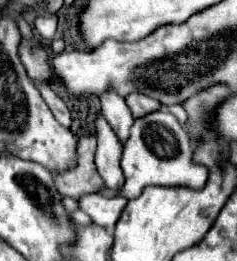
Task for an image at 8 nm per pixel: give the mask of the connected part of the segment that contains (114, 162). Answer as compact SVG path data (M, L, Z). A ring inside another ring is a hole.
M96 116L96 140L98 140L98 150L96 150L96 166L98 174L102 176L104 184L110 190L118 190L124 184L124 174L120 168L120 152L122 144L110 124L104 120L104 116Z

